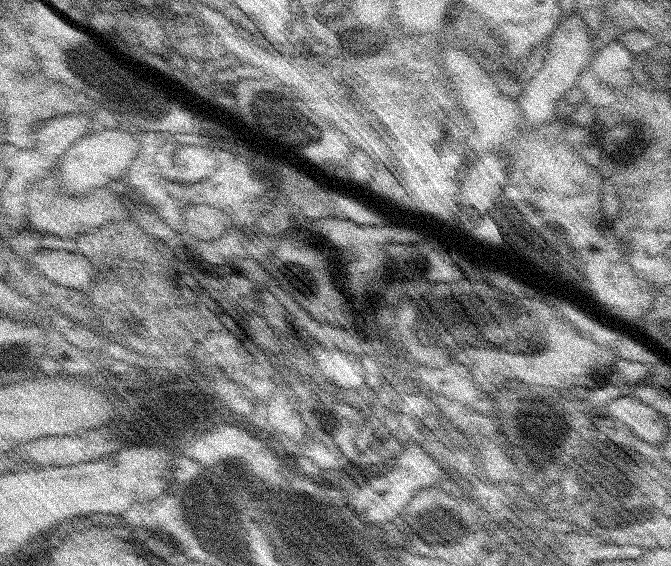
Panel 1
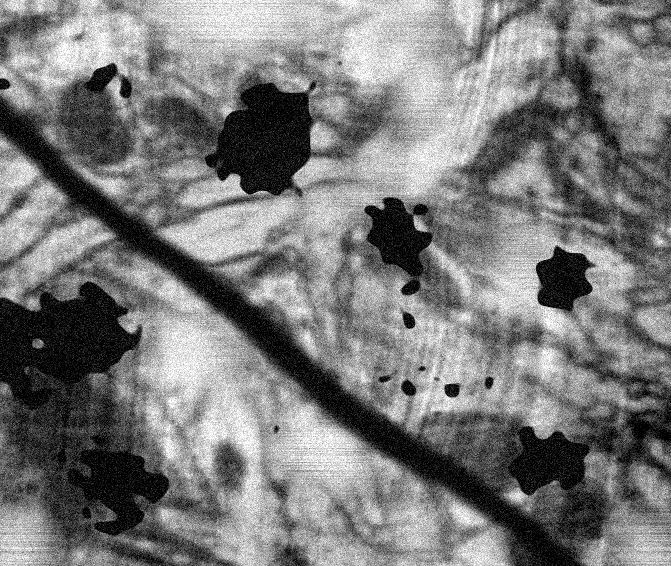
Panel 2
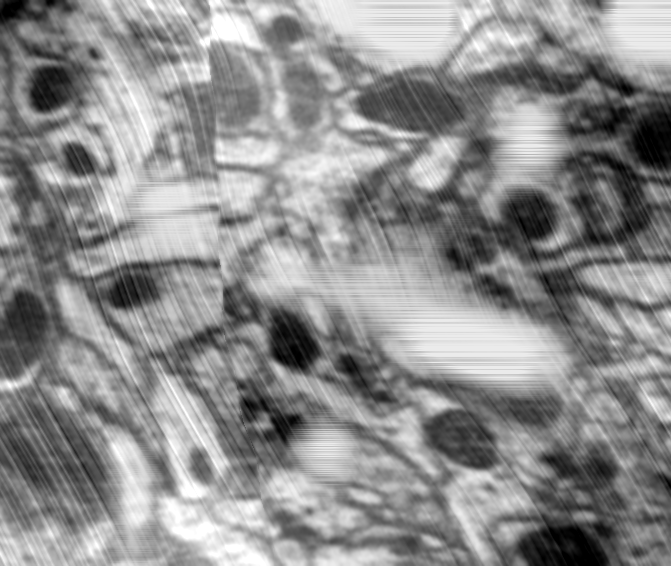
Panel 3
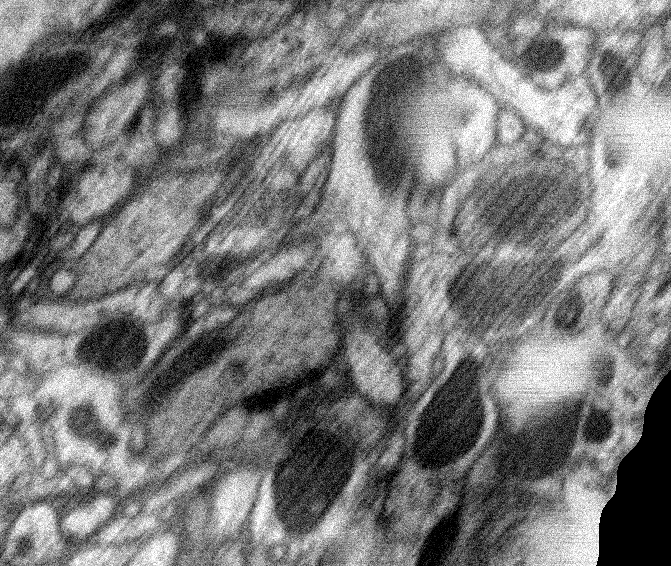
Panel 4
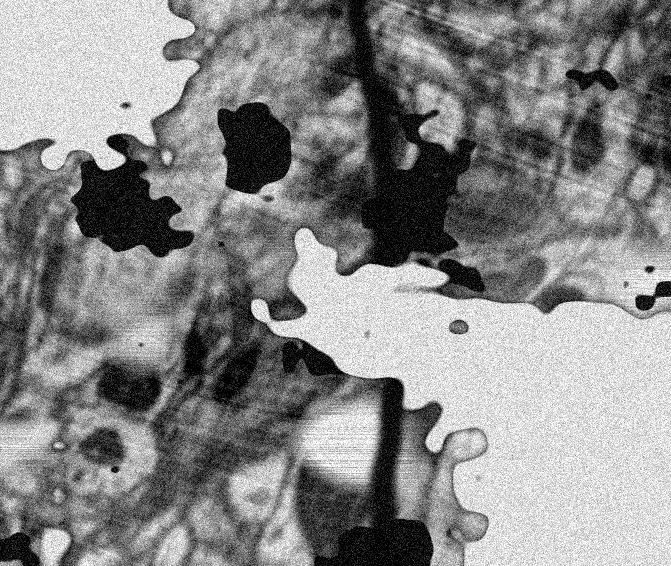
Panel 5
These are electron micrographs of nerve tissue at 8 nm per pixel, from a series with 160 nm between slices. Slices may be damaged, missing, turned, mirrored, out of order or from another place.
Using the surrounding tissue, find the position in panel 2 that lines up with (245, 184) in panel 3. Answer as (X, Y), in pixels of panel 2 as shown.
(247, 220)

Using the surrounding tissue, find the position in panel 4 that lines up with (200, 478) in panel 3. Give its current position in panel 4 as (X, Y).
(211, 95)

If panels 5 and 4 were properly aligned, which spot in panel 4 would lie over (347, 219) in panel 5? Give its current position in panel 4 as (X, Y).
(314, 213)

